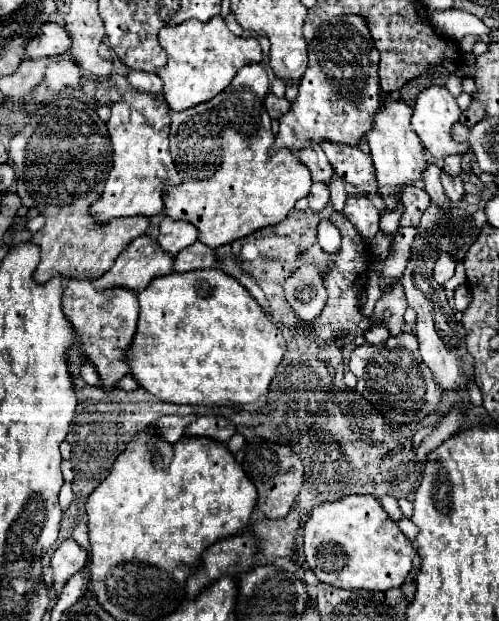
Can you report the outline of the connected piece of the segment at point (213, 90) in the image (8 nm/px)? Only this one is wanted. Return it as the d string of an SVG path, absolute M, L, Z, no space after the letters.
M222 16L210 22L182 22L174 28L162 28L158 40L168 54L168 64L158 70L158 76L164 82L164 98L170 110L188 110L214 98L232 82L242 66L262 60L258 40L234 36Z

